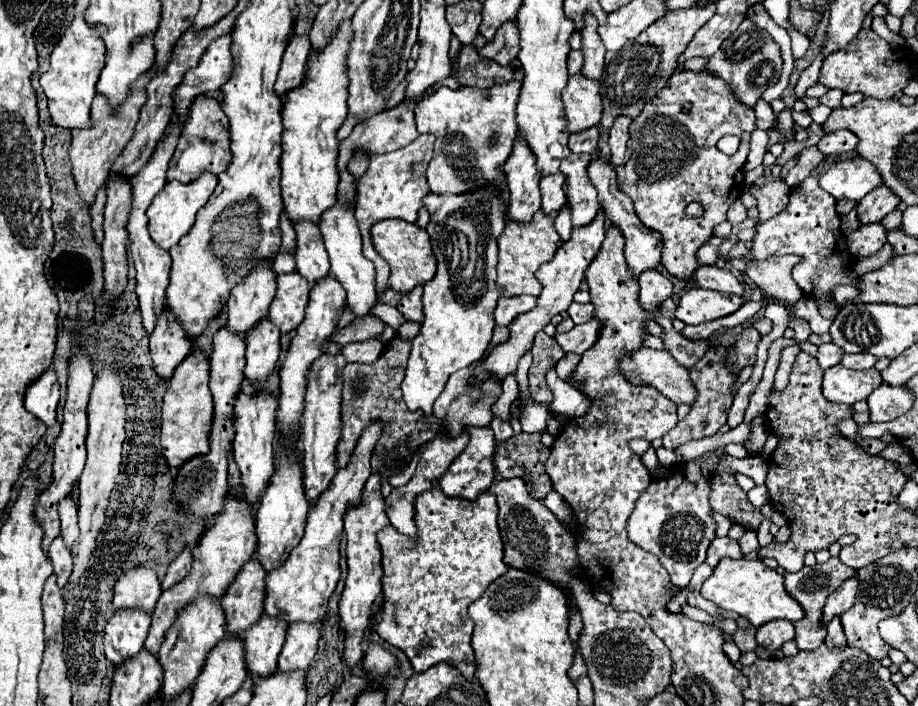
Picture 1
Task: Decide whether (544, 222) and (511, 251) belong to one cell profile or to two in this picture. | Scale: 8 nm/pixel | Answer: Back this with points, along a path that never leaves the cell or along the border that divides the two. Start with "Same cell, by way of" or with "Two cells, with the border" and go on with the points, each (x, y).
Same cell, by way of (526, 238), (514, 251)

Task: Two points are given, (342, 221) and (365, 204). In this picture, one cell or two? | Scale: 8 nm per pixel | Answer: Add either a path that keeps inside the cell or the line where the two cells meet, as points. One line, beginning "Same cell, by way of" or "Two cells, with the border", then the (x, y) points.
Two cells, with the border (352, 206), (353, 215), (363, 240), (364, 256), (371, 260), (376, 267), (378, 293)

